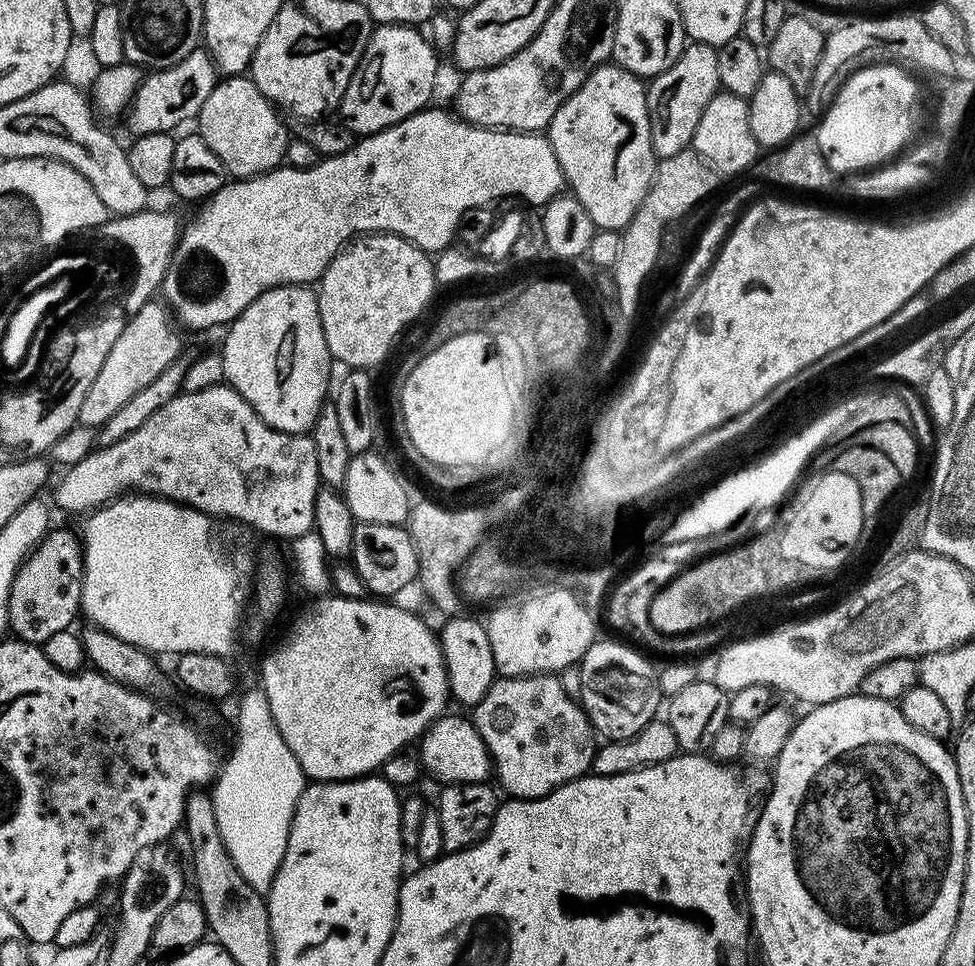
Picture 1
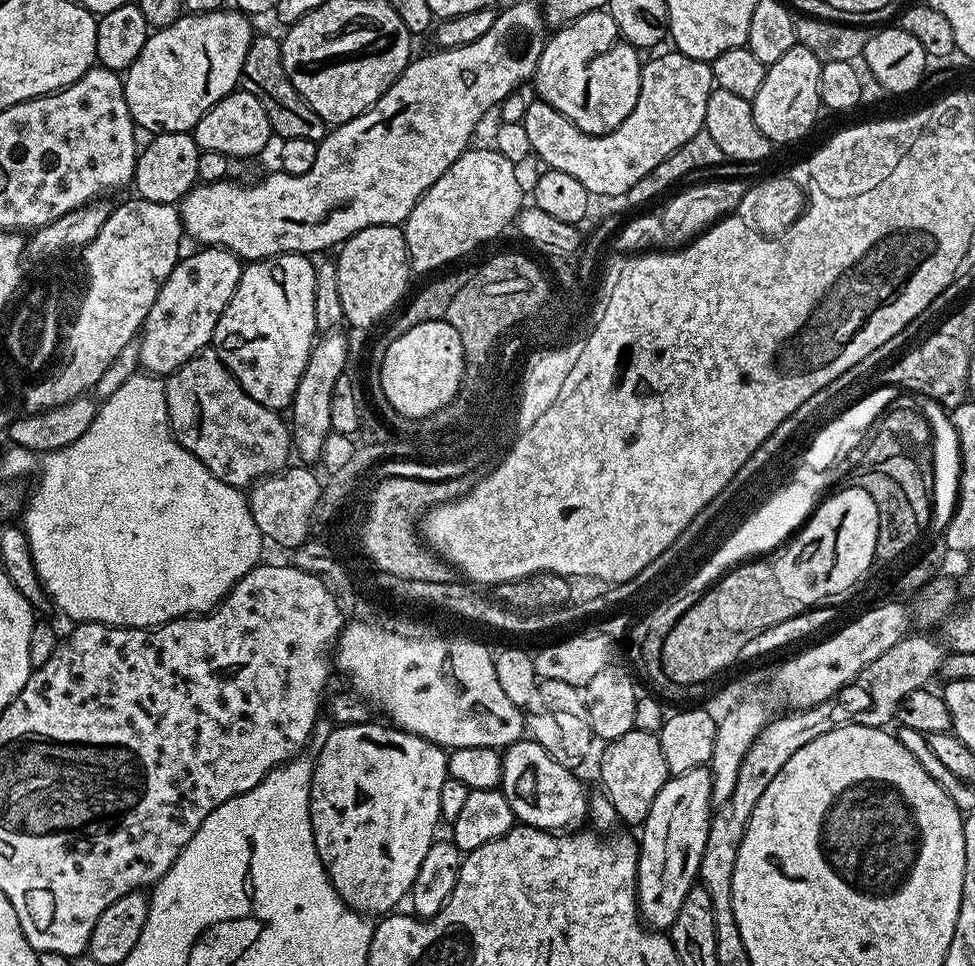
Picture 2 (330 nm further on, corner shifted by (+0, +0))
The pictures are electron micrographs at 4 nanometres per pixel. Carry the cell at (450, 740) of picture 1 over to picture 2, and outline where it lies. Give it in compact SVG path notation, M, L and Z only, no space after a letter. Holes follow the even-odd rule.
M522 738L503 749L500 761L502 778L499 791L503 792L506 802L510 802L510 810L521 825L545 830L572 830L583 825L580 823L588 812L585 785L573 772L566 770L566 766L558 766L539 742Z

